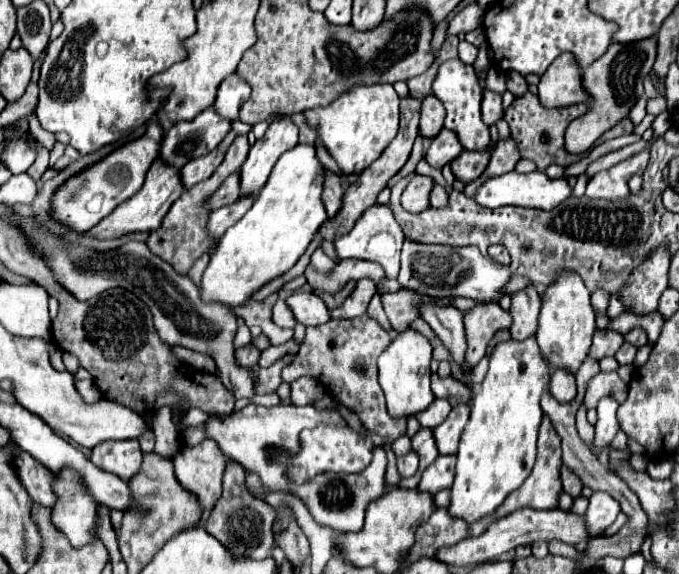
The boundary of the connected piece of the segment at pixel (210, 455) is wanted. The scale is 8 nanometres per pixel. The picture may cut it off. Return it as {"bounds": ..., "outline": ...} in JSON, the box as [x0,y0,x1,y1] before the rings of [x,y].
{"bounds":[174,439,226,509],"outline":[[[204,439],[194,447],[182,447],[174,455],[174,473],[178,481],[198,495],[204,509],[214,507],[222,495],[222,477],[226,455],[214,439]]]}

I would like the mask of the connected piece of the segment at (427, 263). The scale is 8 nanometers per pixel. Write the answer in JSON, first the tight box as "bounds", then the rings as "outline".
{"bounds":[398,239,510,301],"outline":[[[406,239],[402,247],[402,269],[398,283],[412,291],[422,291],[430,297],[472,297],[478,301],[498,301],[502,287],[510,279],[508,267],[494,267],[488,257],[480,253],[476,245],[452,247],[452,245],[430,245]]]}

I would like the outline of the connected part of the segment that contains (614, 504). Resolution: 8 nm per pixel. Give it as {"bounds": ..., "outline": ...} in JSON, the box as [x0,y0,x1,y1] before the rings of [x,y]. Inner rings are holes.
{"bounds":[584,491,622,535],"outline":[[[602,491],[592,493],[588,511],[584,513],[590,533],[592,535],[602,533],[606,527],[610,527],[616,521],[616,517],[618,517],[620,511],[622,511],[620,509],[620,503],[612,495],[602,493]]]}

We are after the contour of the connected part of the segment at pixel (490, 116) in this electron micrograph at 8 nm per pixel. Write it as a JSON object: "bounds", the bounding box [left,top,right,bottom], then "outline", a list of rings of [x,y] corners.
{"bounds":[482,89,502,125],"outline":[[[484,89],[484,97],[482,97],[482,121],[486,125],[494,125],[500,117],[502,117],[502,97],[494,91]]]}

